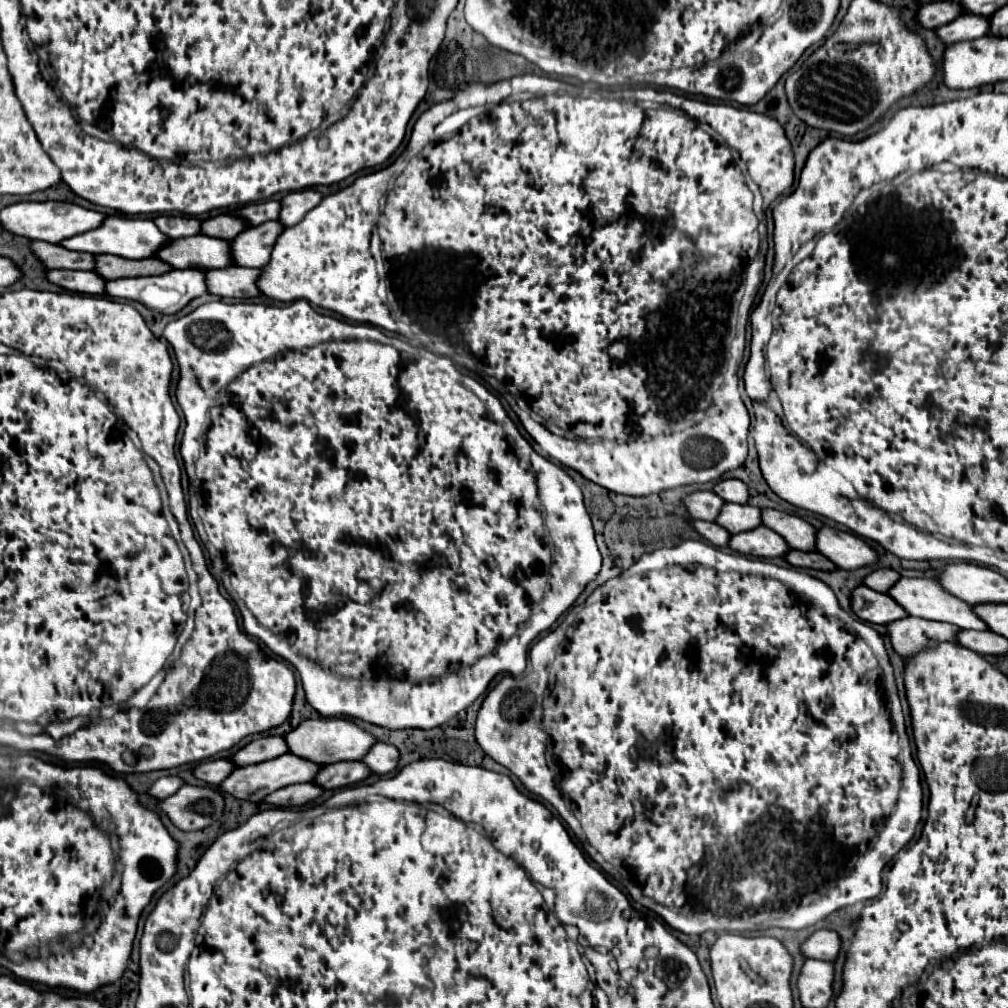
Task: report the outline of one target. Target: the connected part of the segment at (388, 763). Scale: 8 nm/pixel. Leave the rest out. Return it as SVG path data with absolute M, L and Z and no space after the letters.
M376 743L374 749L368 751L368 755L362 759L374 773L390 773L396 769L400 759L400 751L390 743Z

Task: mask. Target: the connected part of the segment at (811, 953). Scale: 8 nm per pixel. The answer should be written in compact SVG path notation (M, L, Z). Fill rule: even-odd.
M816 931L812 933L804 945L802 945L802 951L806 957L812 957L812 959L822 959L822 961L836 961L838 953L840 953L840 947L842 947L842 941L840 941L840 935L836 931Z

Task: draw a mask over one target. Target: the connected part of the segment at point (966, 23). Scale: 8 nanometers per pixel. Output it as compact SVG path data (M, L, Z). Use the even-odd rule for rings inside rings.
M962 13L952 23L942 25L940 29L936 29L936 35L946 45L952 45L956 41L980 39L988 33L990 33L990 19L984 17L984 15L974 15L974 13Z

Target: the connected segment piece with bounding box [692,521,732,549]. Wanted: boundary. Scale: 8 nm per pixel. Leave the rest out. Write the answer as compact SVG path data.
M692 521L692 525L694 525L694 529L696 529L704 539L708 539L712 545L722 547L722 549L728 547L728 541L730 541L732 533L726 531L724 527L716 525L716 523L710 523L710 521Z

